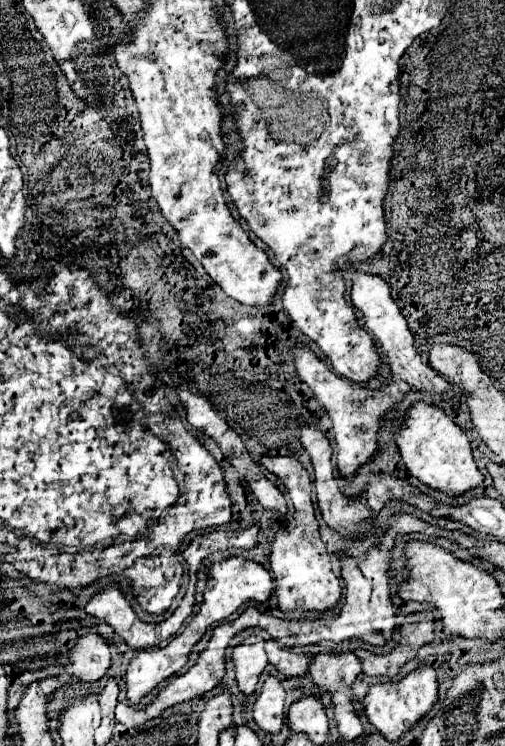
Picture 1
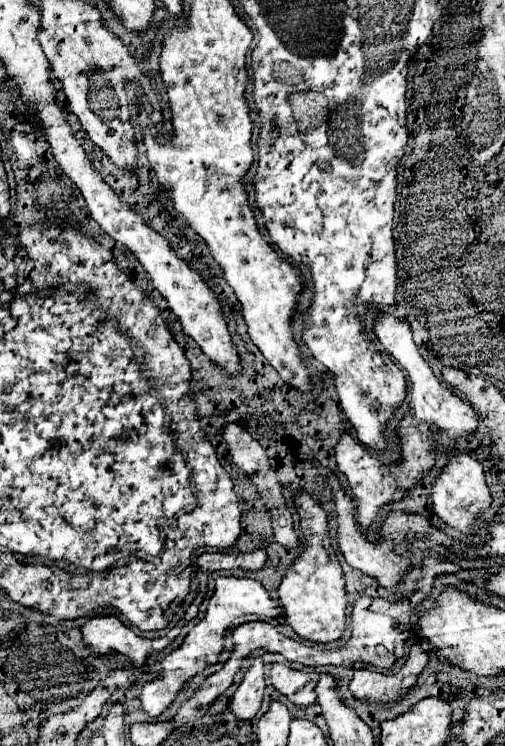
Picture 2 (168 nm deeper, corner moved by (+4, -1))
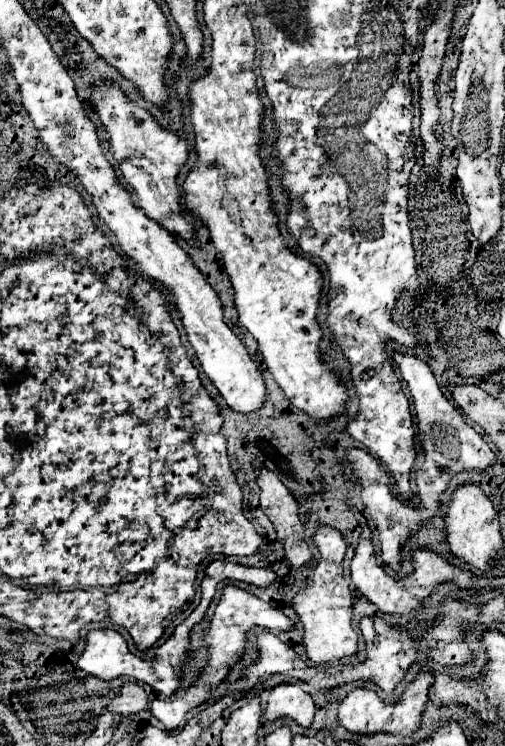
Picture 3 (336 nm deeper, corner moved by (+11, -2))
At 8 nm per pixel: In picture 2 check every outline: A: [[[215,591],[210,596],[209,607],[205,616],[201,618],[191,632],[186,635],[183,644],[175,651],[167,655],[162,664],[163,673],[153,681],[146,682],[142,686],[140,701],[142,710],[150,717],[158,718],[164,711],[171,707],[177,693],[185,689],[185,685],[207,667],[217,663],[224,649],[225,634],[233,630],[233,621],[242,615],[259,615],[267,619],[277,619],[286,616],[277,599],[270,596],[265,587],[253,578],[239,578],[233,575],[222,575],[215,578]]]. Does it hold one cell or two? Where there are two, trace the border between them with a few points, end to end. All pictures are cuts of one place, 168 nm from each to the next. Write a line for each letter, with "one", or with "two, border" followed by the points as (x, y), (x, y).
A: one

